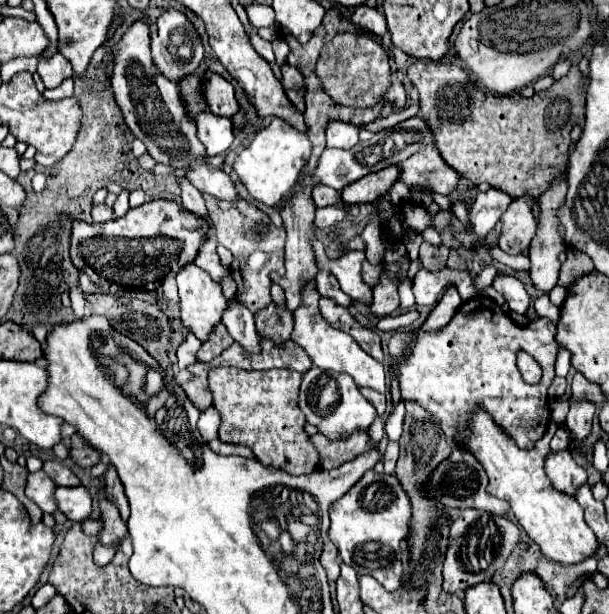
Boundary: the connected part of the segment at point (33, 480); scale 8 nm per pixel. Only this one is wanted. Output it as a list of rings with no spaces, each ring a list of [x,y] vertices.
[[[42,470],[28,474],[28,478],[26,478],[26,496],[32,502],[36,502],[42,512],[54,512],[56,510],[56,504],[52,500],[54,488],[56,488],[56,484],[52,484],[52,480]]]

